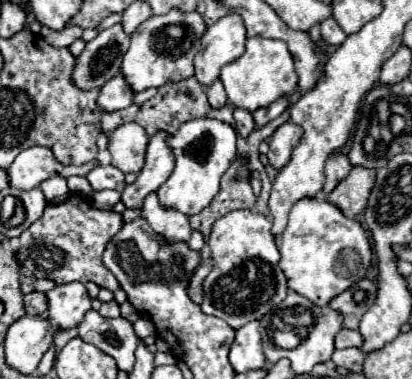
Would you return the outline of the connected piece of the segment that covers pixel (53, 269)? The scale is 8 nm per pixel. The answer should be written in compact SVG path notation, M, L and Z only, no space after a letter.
M71 194L69 200L47 206L43 216L31 224L23 236L19 236L21 242L21 256L19 262L35 276L35 278L49 278L57 286L69 284L69 282L95 282L99 288L107 288L115 292L119 284L115 284L115 276L103 268L101 254L107 242L119 232L123 226L121 214L115 214L113 210L99 210L93 208L91 202L79 194Z

